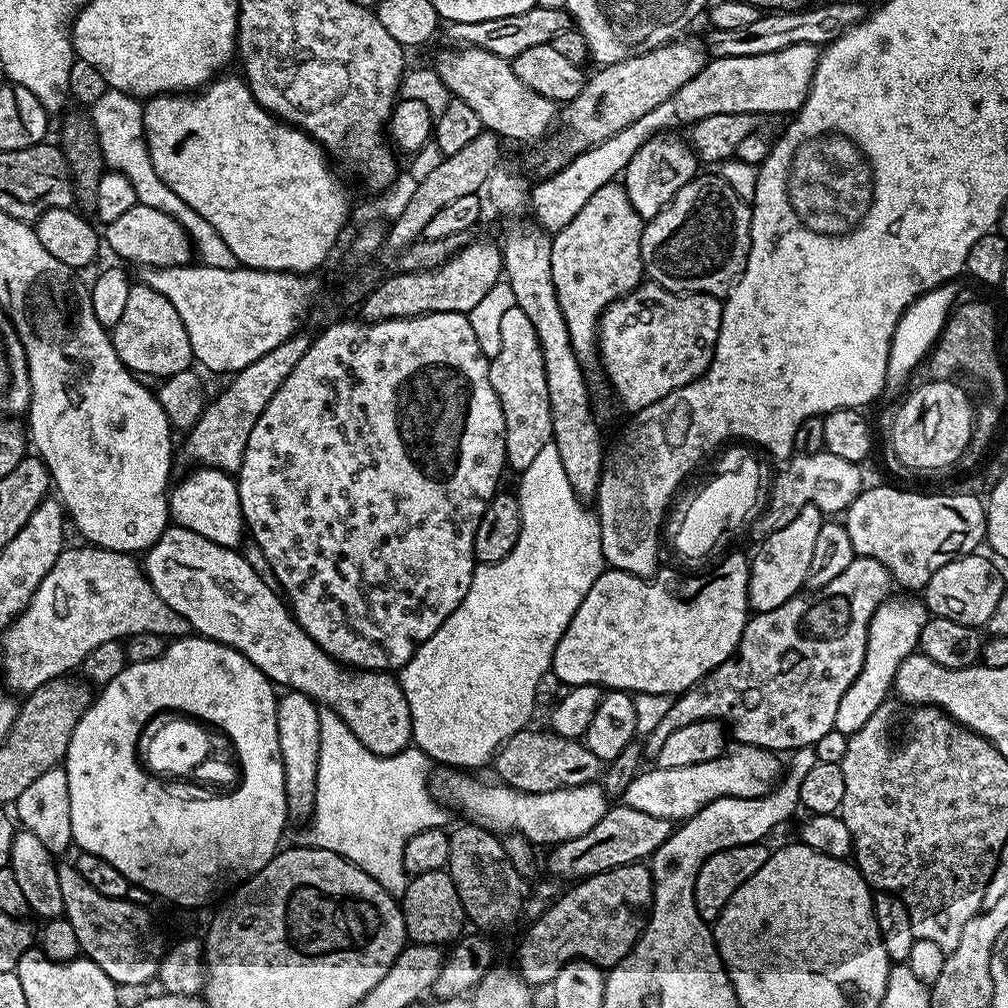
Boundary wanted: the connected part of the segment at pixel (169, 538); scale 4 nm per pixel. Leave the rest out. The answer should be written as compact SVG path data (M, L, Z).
M169 526L156 544L148 549L143 557L142 567L158 598L162 598L166 606L173 608L193 633L237 648L242 655L250 658L250 662L254 662L254 666L258 666L258 670L262 670L262 674L268 676L273 685L284 690L301 692L327 711L336 712L338 718L346 722L354 738L358 738L358 742L366 746L366 750L379 756L393 756L412 744L410 706L406 706L406 694L402 694L399 679L395 675L375 670L345 670L332 657L326 655L312 641L310 634L302 630L281 593L266 586L266 582L262 582L262 578L254 574L254 566L250 566L250 562L246 562L244 555L236 548L218 545L194 530Z

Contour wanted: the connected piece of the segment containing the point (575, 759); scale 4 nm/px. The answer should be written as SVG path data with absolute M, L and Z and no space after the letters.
M525 730L514 734L496 751L494 757L494 769L500 775L498 778L501 785L508 785L519 792L548 792L562 790L568 787L580 787L599 781L602 776L602 761L600 757L590 754L590 750L580 740L571 740L565 736L559 736L556 732L532 732Z

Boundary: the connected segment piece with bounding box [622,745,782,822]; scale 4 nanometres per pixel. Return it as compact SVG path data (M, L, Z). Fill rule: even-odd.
M739 745L736 748L734 751L727 751L716 760L695 763L694 766L669 770L655 766L650 770L643 769L626 788L622 802L644 814L683 822L700 810L701 806L708 805L720 797L754 798L767 795L782 774L779 755L767 748L752 745Z

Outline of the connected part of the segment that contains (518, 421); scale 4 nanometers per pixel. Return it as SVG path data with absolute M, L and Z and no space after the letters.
M510 307L502 317L501 334L502 348L489 363L488 377L504 415L504 459L507 467L519 474L534 462L542 446L552 443L552 411L546 390L546 366L530 318L521 308Z

